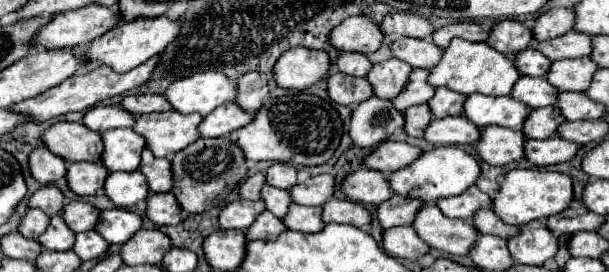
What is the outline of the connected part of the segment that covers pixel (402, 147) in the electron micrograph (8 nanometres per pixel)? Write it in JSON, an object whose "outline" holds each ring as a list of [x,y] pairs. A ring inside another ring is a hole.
{"outline":[[[387,139],[379,147],[375,147],[369,155],[363,157],[363,165],[367,169],[375,169],[375,171],[387,175],[403,165],[409,165],[419,153],[421,153],[419,147]]]}

